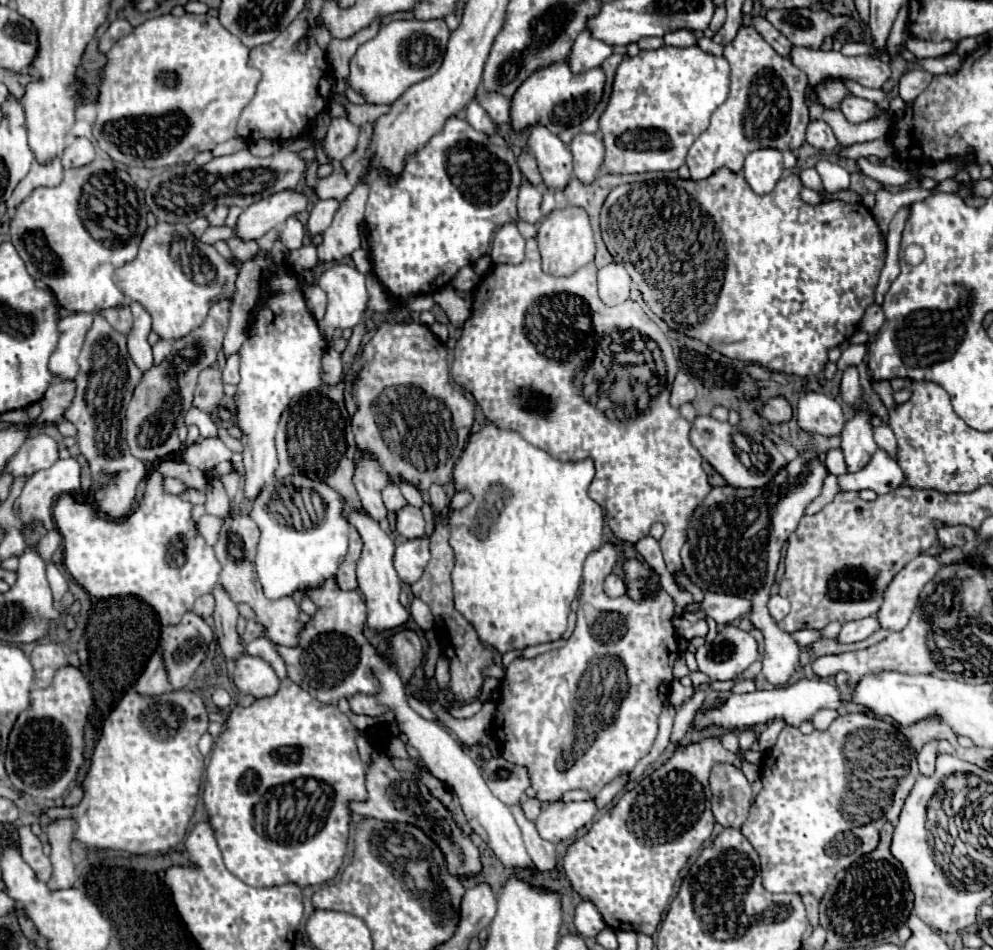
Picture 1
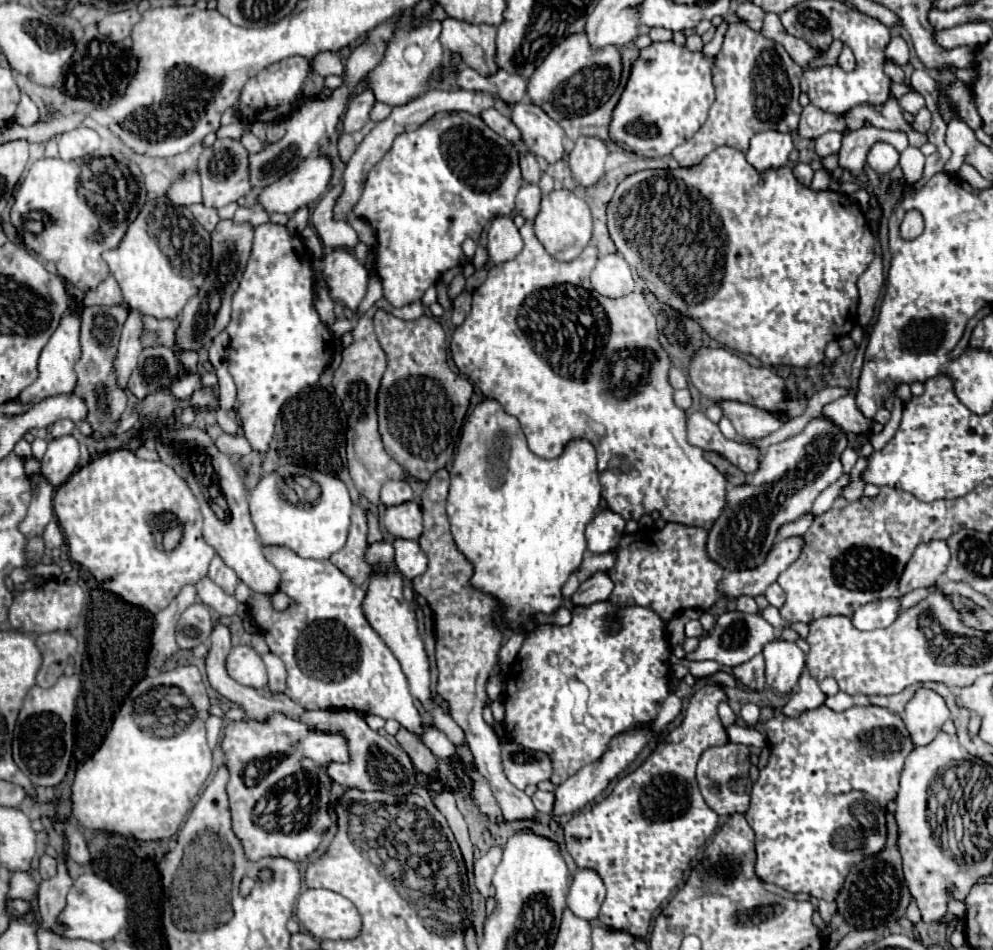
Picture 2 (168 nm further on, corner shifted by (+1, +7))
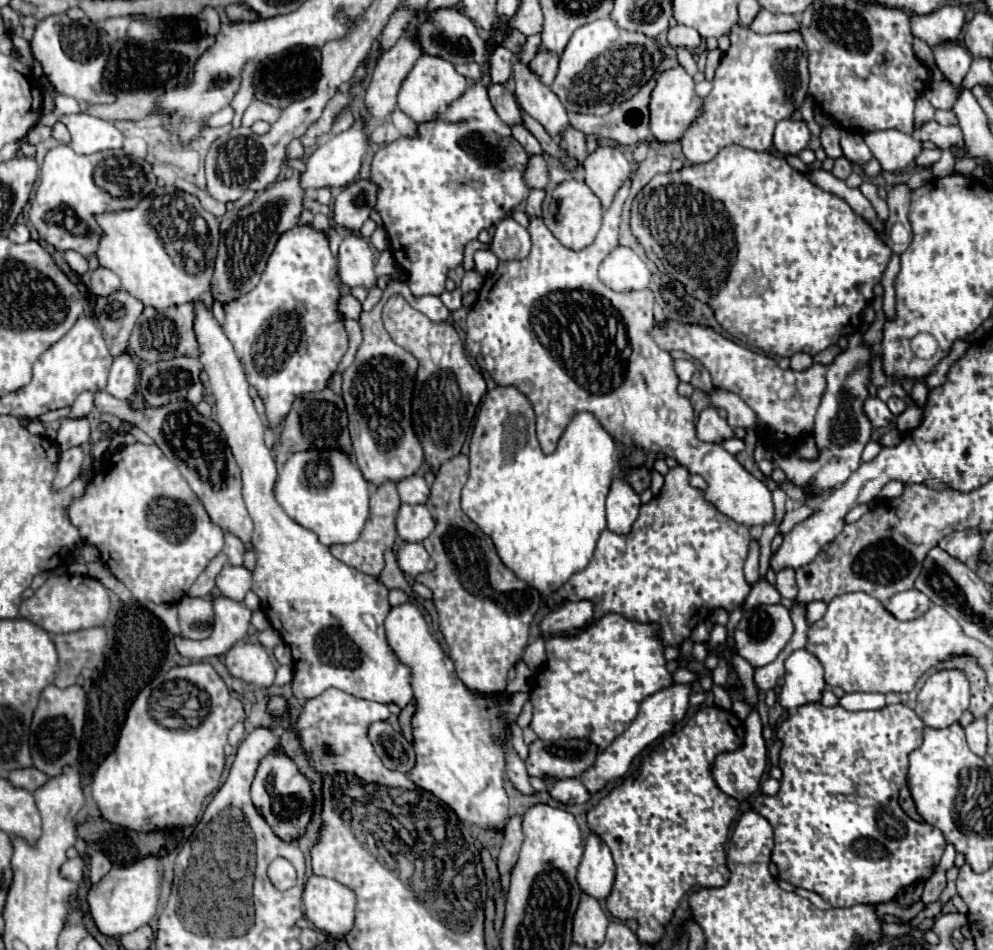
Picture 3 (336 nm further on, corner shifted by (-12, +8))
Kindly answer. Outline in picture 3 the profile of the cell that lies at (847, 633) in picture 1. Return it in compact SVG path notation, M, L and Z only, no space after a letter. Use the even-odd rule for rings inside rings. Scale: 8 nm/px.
M908 589L904 593L896 593L886 605L886 609L900 621L916 619L916 617L924 615L930 607L932 607L932 601L918 589Z

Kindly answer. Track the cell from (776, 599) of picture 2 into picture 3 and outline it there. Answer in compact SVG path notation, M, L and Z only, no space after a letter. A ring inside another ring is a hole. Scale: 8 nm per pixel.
M788 567L788 569L780 569L776 573L776 589L782 597L788 597L788 599L794 599L796 593L798 593L798 587L796 587L796 581L794 581L794 571Z

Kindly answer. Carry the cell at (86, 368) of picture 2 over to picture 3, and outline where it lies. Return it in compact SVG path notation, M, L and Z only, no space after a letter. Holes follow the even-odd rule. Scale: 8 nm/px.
M116 291L108 297L98 297L94 307L96 319L110 341L110 353L116 357L128 347L130 331L142 313L142 303L126 291Z

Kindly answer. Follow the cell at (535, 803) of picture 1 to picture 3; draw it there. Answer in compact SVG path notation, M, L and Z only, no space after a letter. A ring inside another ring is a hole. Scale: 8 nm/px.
M560 779L550 787L550 795L564 805L582 805L590 799L590 791L580 783L580 779Z

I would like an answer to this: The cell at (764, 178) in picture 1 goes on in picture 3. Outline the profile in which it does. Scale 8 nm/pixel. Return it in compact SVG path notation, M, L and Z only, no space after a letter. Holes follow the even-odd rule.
M784 119L776 125L774 131L774 147L782 155L796 155L802 149L806 149L810 143L810 131L804 121L794 121L794 119Z

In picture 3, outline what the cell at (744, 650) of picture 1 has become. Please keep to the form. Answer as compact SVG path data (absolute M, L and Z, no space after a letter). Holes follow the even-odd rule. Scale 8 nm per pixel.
M758 605L756 609L744 611L736 631L734 631L734 639L736 639L736 651L738 655L742 655L754 669L764 667L768 663L772 663L778 653L786 647L786 643L790 641L794 633L794 625L790 619L790 611L784 605Z

